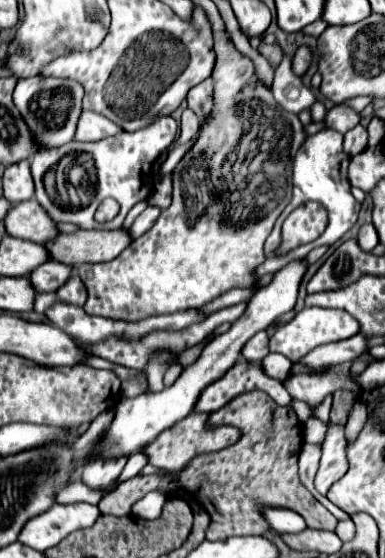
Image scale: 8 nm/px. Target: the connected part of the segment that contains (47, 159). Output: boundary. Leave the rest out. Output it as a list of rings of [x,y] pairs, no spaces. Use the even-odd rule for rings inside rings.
[[[160,117],[156,119],[154,123],[150,123],[148,127],[140,129],[140,131],[134,131],[134,133],[118,133],[118,135],[112,135],[112,137],[106,137],[106,139],[100,139],[100,141],[94,141],[94,143],[78,143],[78,141],[70,141],[66,143],[64,147],[56,147],[52,151],[42,151],[42,153],[36,153],[30,161],[30,167],[32,167],[32,177],[34,177],[34,183],[36,183],[36,201],[46,209],[46,213],[62,223],[62,221],[68,221],[68,223],[76,223],[80,229],[116,229],[124,223],[124,217],[126,213],[132,209],[132,205],[136,205],[138,201],[146,199],[152,191],[152,185],[154,185],[154,179],[152,179],[152,163],[158,159],[158,155],[172,143],[172,139],[176,139],[178,135],[178,125],[172,117]],[[68,153],[90,153],[92,159],[94,159],[94,165],[96,165],[96,173],[98,173],[98,183],[96,183],[96,195],[92,199],[92,203],[84,209],[76,209],[76,211],[70,211],[70,209],[62,209],[60,205],[56,205],[48,193],[46,193],[46,187],[44,187],[44,173],[48,171],[48,167],[52,167],[54,163],[58,163],[58,159],[62,155],[68,155]],[[106,197],[112,197],[120,203],[120,213],[112,219],[112,221],[106,221],[106,223],[98,223],[94,219],[94,211],[98,209],[98,205],[102,203],[102,199]]]

